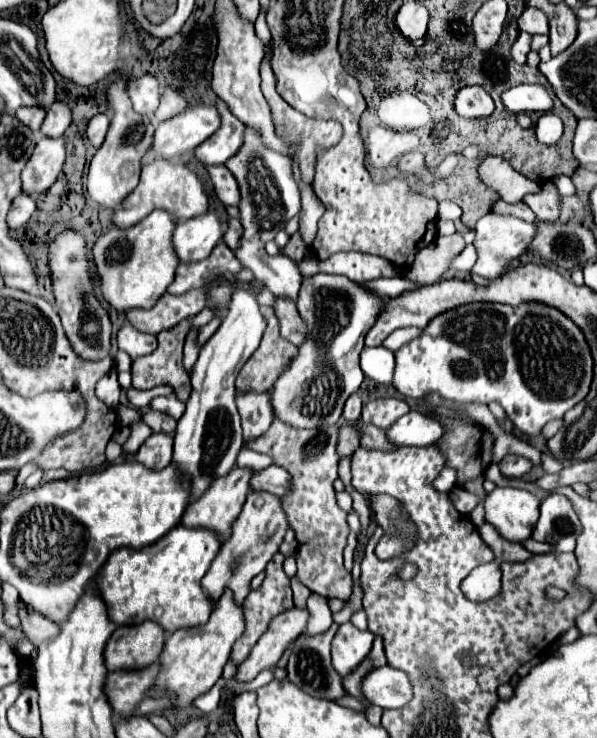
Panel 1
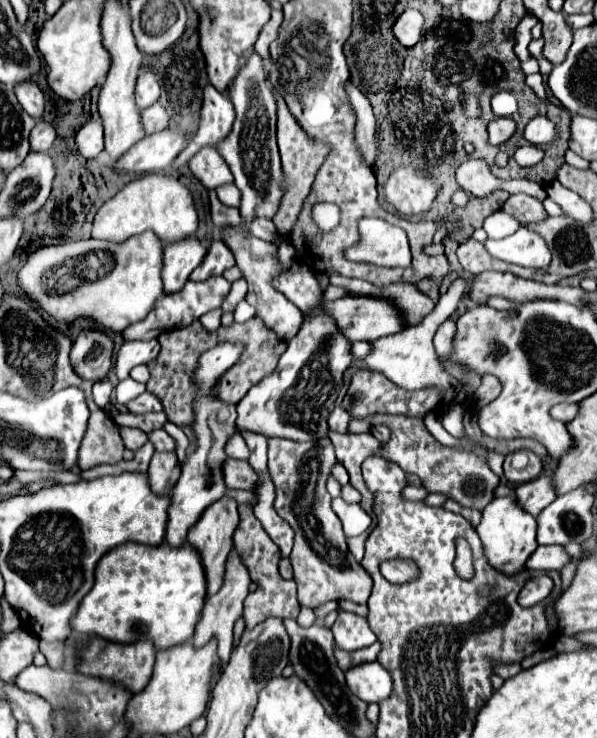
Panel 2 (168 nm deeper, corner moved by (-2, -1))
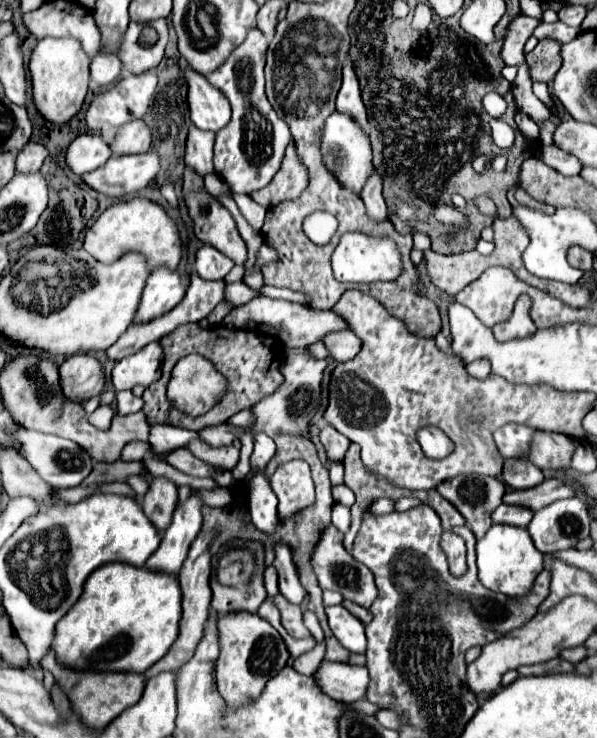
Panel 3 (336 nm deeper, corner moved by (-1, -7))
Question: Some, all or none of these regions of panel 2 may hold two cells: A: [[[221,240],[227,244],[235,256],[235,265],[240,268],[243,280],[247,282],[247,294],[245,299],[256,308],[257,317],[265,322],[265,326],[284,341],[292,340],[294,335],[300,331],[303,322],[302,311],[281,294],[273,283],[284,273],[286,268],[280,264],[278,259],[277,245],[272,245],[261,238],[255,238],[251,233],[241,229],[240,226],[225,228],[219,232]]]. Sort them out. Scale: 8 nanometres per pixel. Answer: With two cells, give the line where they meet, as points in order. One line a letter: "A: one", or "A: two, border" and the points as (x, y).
A: one

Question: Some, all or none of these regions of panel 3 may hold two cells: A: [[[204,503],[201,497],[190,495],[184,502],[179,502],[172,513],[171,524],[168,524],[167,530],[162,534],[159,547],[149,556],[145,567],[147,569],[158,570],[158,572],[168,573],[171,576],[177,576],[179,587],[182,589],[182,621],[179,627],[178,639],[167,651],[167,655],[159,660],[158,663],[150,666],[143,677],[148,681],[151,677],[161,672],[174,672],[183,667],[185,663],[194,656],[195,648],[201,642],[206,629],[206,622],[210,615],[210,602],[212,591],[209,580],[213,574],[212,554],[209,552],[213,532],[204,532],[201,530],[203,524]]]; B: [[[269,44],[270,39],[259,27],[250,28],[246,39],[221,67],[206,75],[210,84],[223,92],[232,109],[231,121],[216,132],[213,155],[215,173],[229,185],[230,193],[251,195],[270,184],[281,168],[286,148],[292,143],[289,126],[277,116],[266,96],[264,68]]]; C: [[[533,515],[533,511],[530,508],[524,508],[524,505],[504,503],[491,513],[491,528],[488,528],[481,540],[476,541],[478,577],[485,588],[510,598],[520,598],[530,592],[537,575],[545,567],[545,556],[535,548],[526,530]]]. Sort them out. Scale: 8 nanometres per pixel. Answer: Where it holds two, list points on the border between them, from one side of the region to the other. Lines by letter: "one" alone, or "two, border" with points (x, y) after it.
A: two, border (202, 531), (190, 545), (177, 575)
B: one
C: two, border (492, 524), (504, 523), (525, 528)

